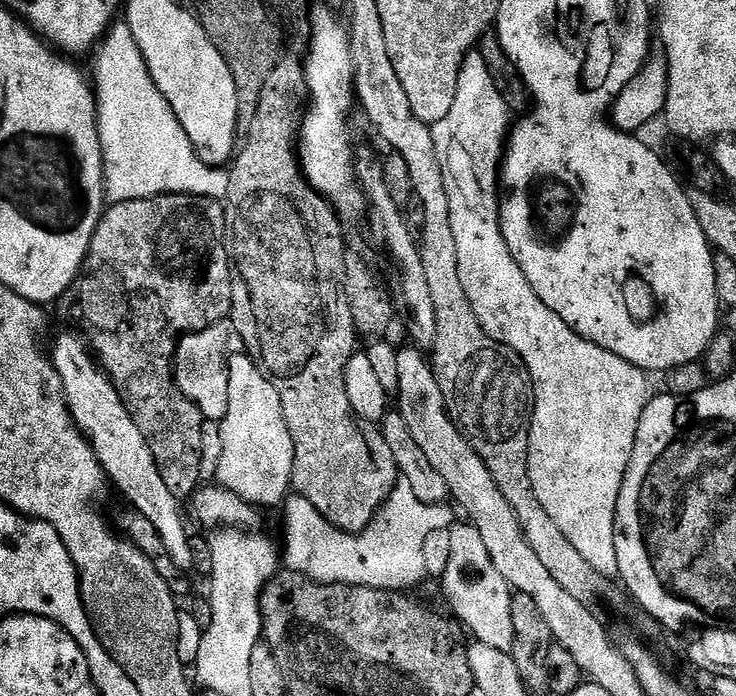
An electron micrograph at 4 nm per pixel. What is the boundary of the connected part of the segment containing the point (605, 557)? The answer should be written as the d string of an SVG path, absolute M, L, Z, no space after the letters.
M478 50L469 52L468 56L462 62L462 70L458 74L458 90L454 94L454 106L450 106L450 114L442 118L442 122L431 125L434 146L438 150L438 162L442 162L442 178L446 178L446 198L450 200L450 227L454 230L454 243L458 250L458 274L462 278L462 286L466 289L466 298L470 298L470 306L474 306L474 314L478 314L478 322L498 342L510 346L526 362L530 370L530 378L534 386L536 395L536 404L532 407L532 429L530 430L530 442L528 443L528 473L530 482L534 486L534 494L538 502L542 502L550 518L561 528L562 534L570 538L574 548L594 566L605 578L619 577L618 554L616 553L616 507L618 506L618 494L622 490L622 482L626 470L630 466L630 458L634 454L634 442L638 438L638 422L646 410L650 399L648 392L649 377L638 366L626 362L626 358L618 358L618 354L610 354L610 350L602 350L602 346L594 346L586 338L582 338L526 282L526 274L522 274L522 266L514 262L514 254L510 254L510 246L506 246L506 238L502 234L500 225L500 201L502 199L502 161L506 151L506 141L510 135L510 113L506 102L502 102L502 94L498 94L498 86L494 86L494 78L490 78L490 70L486 70L486 61L482 59L482 54Z

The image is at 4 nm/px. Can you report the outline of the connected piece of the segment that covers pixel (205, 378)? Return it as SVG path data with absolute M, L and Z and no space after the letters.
M228 322L215 324L201 332L190 332L181 336L177 343L174 361L176 385L185 398L198 406L205 420L219 422L226 418L226 410L230 406L228 358L234 352L232 344L240 344L240 335Z

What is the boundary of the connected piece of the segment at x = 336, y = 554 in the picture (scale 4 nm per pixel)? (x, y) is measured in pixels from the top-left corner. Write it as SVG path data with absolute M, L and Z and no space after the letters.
M403 478L397 480L387 503L380 508L376 519L365 532L344 532L336 528L306 498L292 494L282 505L284 511L284 548L282 544L282 560L287 571L297 572L316 580L320 584L353 584L367 588L383 588L386 592L403 593L406 588L416 588L423 580L429 579L426 570L425 547L426 538L434 534L434 530L451 528L457 523L458 512L448 504L427 504L421 502L410 487L410 482Z

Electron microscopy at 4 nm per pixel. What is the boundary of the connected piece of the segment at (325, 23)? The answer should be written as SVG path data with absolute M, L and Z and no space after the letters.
M316 12L312 16L312 37L308 40L308 53L303 53L302 56L304 62L304 73L306 74L306 86L308 87L308 107L304 114L304 121L300 123L300 134L298 137L298 159L304 169L304 176L308 179L308 185L314 189L314 191L320 193L329 204L336 210L337 216L341 221L348 222L348 220L360 220L365 219L366 213L369 211L368 198L364 194L364 189L358 186L356 179L356 161L358 159L357 153L352 153L352 128L348 125L348 119L352 116L352 104L357 103L356 99L356 71L354 70L354 62L352 61L352 43L348 37L348 29L339 20L331 16L328 12Z

